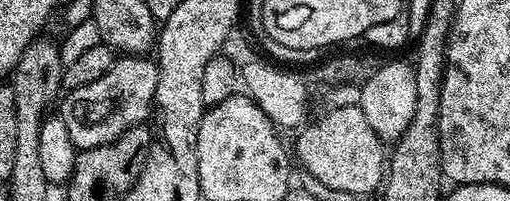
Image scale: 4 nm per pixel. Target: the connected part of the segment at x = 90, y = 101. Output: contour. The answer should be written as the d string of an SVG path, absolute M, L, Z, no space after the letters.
M145 56L118 57L107 76L99 76L95 84L83 84L83 88L68 91L60 99L59 116L63 124L67 124L67 132L78 150L113 142L132 126L140 126L150 121L155 110L153 97L159 71L156 61L149 59L148 62L147 59Z

